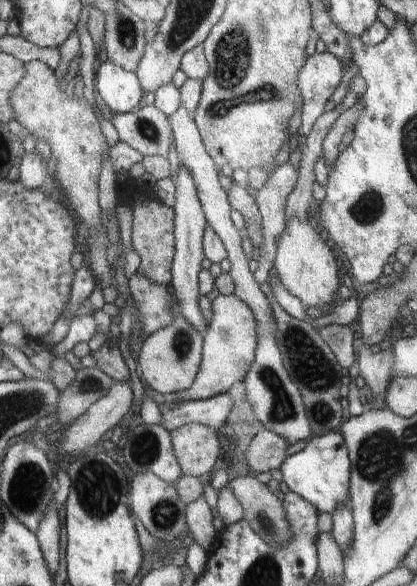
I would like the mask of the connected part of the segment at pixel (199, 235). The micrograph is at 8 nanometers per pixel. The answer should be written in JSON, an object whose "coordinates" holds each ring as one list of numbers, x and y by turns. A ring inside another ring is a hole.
{"coordinates":[[180,162,179,172,175,176,174,185,175,189,175,205,172,207,174,210,174,239,175,239,175,254,171,268,171,291,174,294,174,299,178,304,179,314,193,326,193,330,197,334,204,336,207,330,207,322,203,318,203,312,199,310,198,300,201,296,198,289,198,274,203,268,201,262,204,259,204,252,202,247,202,240,207,219,205,218,197,190,195,190,195,182,191,178,189,168]]}

